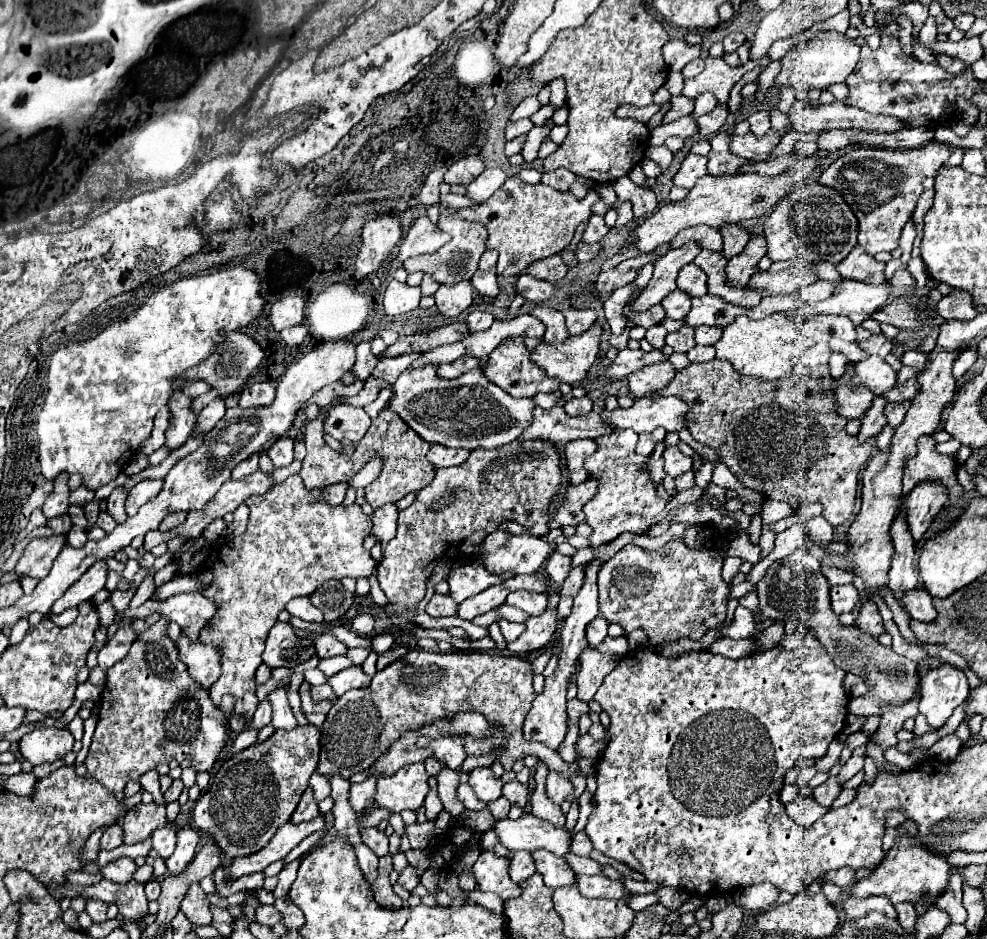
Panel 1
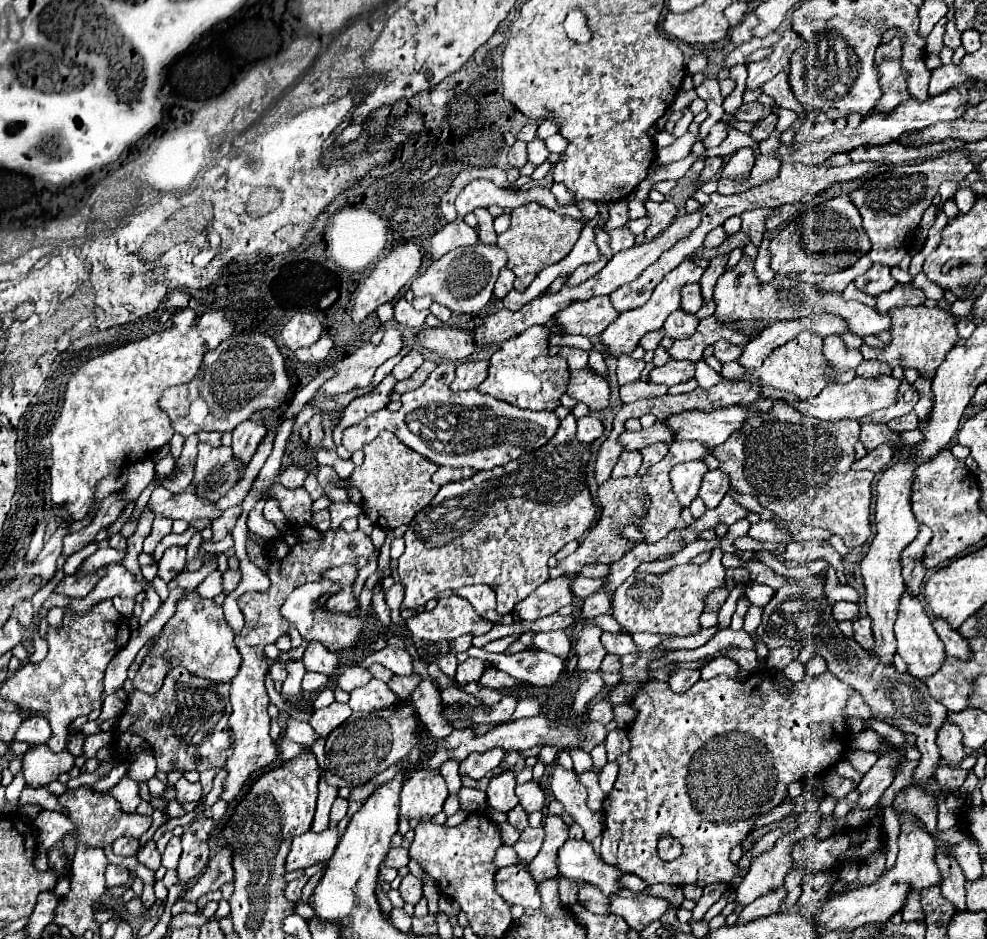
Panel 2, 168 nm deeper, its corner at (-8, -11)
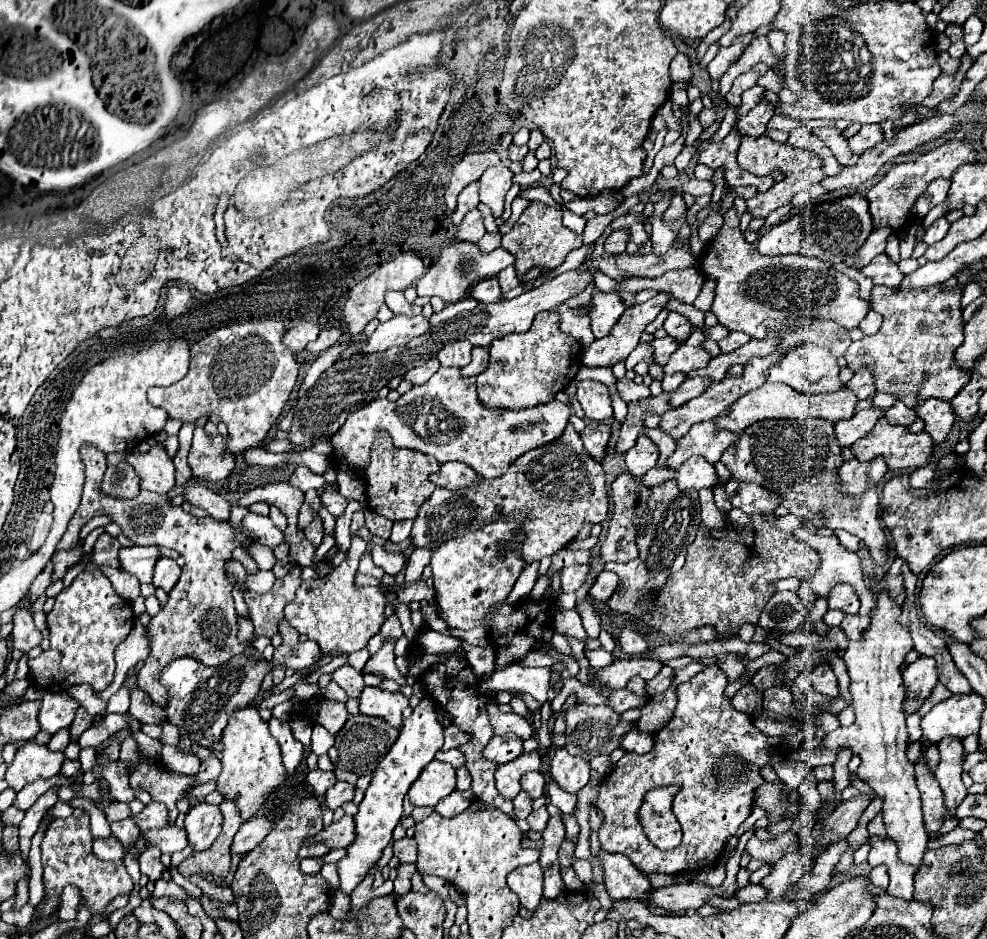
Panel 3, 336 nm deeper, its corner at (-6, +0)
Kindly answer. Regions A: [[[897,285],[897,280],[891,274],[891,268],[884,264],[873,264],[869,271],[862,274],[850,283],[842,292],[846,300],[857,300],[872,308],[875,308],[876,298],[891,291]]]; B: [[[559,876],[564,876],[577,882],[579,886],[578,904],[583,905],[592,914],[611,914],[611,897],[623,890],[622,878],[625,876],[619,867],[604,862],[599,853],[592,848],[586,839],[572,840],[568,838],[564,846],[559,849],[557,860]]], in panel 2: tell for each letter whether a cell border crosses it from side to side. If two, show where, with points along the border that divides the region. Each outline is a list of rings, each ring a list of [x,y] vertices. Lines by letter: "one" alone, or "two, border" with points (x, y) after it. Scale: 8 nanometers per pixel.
A: two, border (852, 282), (863, 291), (874, 298)
B: two, border (580, 885), (595, 886), (610, 897)

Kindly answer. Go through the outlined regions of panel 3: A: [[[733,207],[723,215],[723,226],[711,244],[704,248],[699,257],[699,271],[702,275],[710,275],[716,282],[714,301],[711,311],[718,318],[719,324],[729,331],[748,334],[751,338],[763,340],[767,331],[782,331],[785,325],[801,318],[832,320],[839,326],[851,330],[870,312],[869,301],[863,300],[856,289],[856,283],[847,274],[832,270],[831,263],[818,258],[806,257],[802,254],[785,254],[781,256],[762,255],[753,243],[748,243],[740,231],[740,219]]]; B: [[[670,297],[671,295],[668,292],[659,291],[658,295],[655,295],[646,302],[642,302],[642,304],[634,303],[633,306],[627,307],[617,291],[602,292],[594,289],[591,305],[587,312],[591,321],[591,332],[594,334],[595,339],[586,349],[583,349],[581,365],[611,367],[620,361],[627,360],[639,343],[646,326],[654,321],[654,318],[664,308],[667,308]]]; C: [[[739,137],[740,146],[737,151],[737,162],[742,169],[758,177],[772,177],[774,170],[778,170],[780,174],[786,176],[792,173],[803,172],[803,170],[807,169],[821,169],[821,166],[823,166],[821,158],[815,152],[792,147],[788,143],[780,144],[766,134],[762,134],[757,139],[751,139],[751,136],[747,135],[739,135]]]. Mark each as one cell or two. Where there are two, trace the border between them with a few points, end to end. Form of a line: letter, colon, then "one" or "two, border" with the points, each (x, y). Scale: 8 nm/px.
A: one
B: two, border (626, 306), (608, 333), (595, 339)
C: one

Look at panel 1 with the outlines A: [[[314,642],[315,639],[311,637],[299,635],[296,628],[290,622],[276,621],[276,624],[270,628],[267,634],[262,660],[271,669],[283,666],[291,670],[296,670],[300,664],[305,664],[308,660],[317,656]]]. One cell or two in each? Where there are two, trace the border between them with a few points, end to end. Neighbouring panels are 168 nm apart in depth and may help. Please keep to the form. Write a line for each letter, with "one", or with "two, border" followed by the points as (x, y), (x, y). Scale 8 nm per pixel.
A: one

